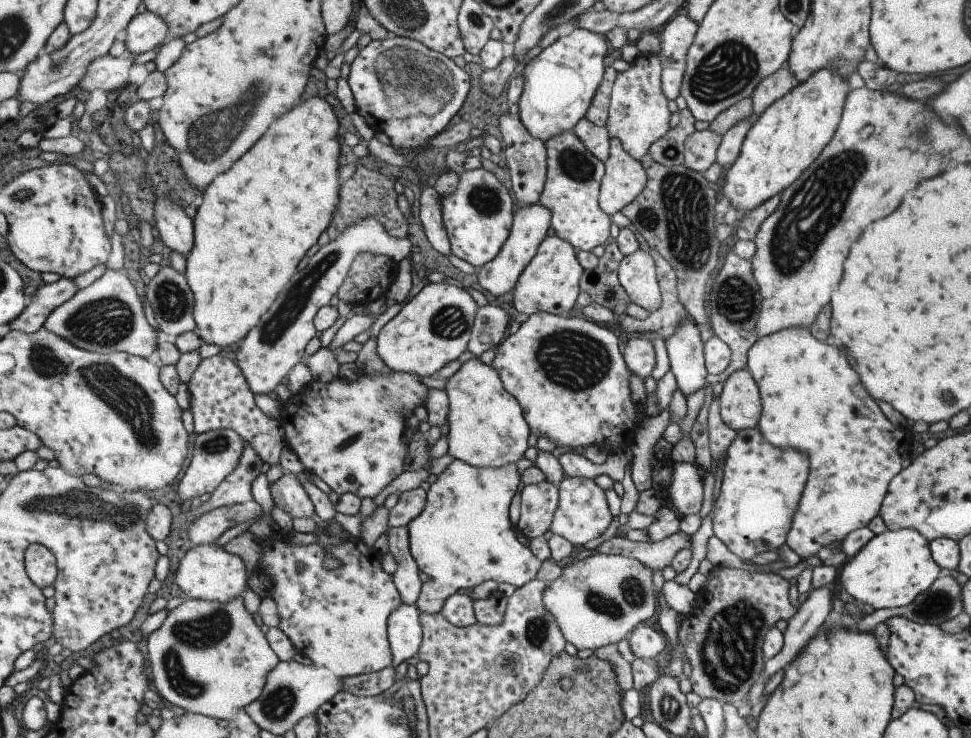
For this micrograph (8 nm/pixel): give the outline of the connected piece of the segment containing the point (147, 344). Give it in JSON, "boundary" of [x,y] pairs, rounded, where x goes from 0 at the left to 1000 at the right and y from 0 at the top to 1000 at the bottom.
{"boundary":[[[111,364],[92,389],[80,392],[70,409],[57,417],[44,443],[90,476],[126,476],[152,485],[162,473],[163,449],[150,435],[146,411],[129,369]]]}

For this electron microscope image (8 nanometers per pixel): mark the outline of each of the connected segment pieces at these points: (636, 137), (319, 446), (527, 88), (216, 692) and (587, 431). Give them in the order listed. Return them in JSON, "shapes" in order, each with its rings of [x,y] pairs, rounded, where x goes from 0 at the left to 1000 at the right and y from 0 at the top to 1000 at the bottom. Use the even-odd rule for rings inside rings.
{"shapes":[[[[661,73],[647,95],[635,100],[630,118],[624,173],[628,187],[636,188],[643,203],[658,218],[668,206],[669,198],[690,176],[689,136],[682,125],[681,98],[679,77]]],[[[371,503],[371,509],[364,516],[352,509],[337,519],[324,515],[313,531],[297,541],[290,553],[286,569],[292,580],[295,606],[305,614],[313,637],[325,642],[346,669],[365,668],[372,676],[377,672],[385,675],[416,640],[416,622],[421,608],[420,602],[414,599],[414,585],[418,580],[416,573],[427,553],[438,550],[442,533],[442,526],[434,515],[429,507],[414,503],[384,508]]],[[[595,37],[542,84],[539,95],[541,115],[533,133],[535,159],[548,184],[562,192],[575,180],[589,178],[604,157],[623,99],[624,70],[624,47]]],[[[250,810],[239,814],[213,814],[212,812],[192,812],[174,829],[168,846],[153,859],[151,894],[154,894],[157,921],[161,936],[176,957],[186,957],[195,966],[204,966],[221,974],[238,977],[244,962],[262,951],[272,932],[277,911],[287,898],[280,881],[275,859],[270,856],[253,822]]],[[[555,423],[545,428],[544,434],[540,436],[530,453],[524,454],[522,458],[512,469],[508,492],[509,501],[514,507],[517,520],[520,527],[529,535],[529,539],[535,545],[538,558],[541,564],[541,570],[547,580],[546,585],[553,592],[562,591],[564,596],[571,599],[573,606],[583,604],[583,607],[601,607],[608,603],[616,603],[625,612],[632,612],[635,610],[645,610],[651,598],[651,593],[660,576],[660,558],[656,554],[655,546],[649,538],[649,508],[650,504],[644,495],[642,480],[636,473],[636,457],[628,447],[628,444],[618,443],[612,435],[604,434],[604,431],[579,430],[577,427],[570,427],[565,423]]]]}

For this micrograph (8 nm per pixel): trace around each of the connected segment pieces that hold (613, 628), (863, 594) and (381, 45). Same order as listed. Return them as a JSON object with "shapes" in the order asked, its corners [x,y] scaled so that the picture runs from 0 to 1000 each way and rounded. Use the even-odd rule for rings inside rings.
{"shapes":[[[[613,751],[599,760],[589,762],[580,770],[579,778],[570,786],[559,802],[561,825],[566,828],[575,844],[581,864],[594,881],[614,881],[618,875],[645,866],[656,847],[667,840],[676,827],[676,801],[671,790],[673,772],[658,759],[645,752]]],[[[927,717],[900,725],[876,757],[869,763],[865,791],[884,817],[896,818],[901,825],[925,824],[937,818],[966,782],[970,771],[959,752],[957,734],[941,717]]],[[[403,47],[396,54],[383,54],[369,70],[357,110],[366,133],[367,154],[386,179],[396,179],[402,198],[422,205],[421,214],[459,173],[484,122],[484,103],[463,77],[430,56]]]]}

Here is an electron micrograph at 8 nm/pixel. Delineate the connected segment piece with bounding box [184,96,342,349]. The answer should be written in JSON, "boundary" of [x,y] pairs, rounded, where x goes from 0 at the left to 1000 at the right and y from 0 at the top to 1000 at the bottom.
{"boundary":[[[321,130],[319,136],[313,136],[311,141],[307,141],[305,146],[301,146],[299,152],[290,154],[288,160],[284,160],[278,168],[278,173],[274,176],[274,182],[253,209],[249,209],[249,214],[245,214],[245,220],[241,220],[241,225],[235,233],[231,233],[225,241],[220,241],[220,247],[212,257],[209,257],[209,275],[203,283],[199,298],[200,336],[193,347],[193,364],[189,373],[193,377],[201,407],[199,432],[203,442],[202,450],[210,465],[218,465],[228,473],[246,466],[253,453],[266,439],[270,425],[284,407],[292,386],[301,377],[301,371],[305,369],[309,352],[321,336],[321,331],[325,331],[327,322],[332,320],[332,314],[340,306],[350,271],[349,260],[352,249],[348,240],[348,228],[350,226],[348,221],[348,217],[350,217],[348,169],[349,163],[342,144],[333,133]]]}

